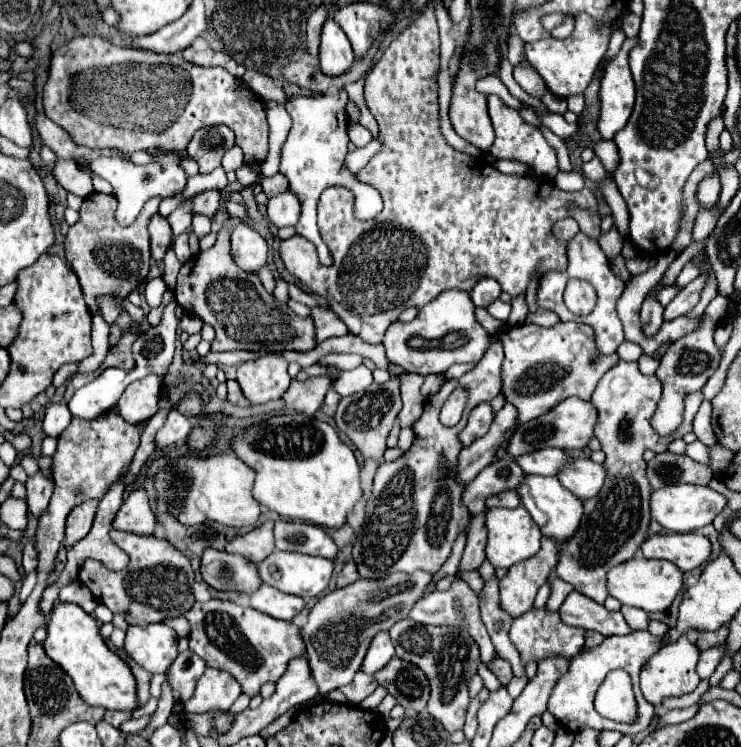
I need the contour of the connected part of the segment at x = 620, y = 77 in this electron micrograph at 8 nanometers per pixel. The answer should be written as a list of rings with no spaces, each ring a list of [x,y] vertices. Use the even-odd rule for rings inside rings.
[[[639,36],[625,38],[619,54],[609,62],[601,78],[599,98],[601,98],[601,116],[597,122],[599,134],[603,140],[613,140],[617,130],[625,126],[635,102],[635,86],[629,70],[629,50],[635,48]]]

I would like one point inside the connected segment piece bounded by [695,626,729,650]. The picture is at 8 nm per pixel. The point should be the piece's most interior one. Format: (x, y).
(705, 640)

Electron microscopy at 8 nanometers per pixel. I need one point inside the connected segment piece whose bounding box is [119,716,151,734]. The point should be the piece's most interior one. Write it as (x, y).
(131, 726)

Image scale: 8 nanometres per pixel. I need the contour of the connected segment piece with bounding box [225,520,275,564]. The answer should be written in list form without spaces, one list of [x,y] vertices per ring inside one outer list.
[[[273,520],[263,522],[259,528],[255,528],[253,532],[249,532],[245,536],[233,538],[233,542],[229,542],[229,546],[225,546],[225,550],[233,552],[233,554],[241,554],[241,556],[249,558],[253,564],[263,562],[269,554],[275,552]]]

